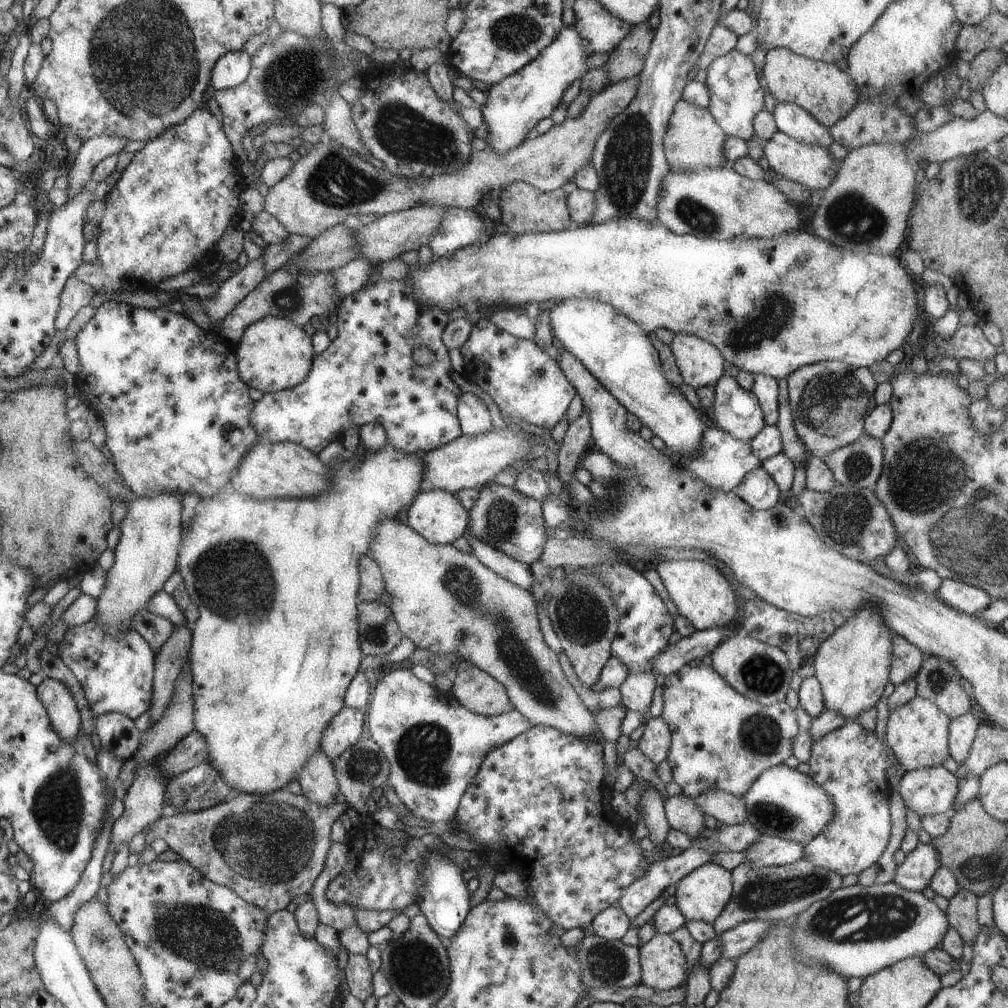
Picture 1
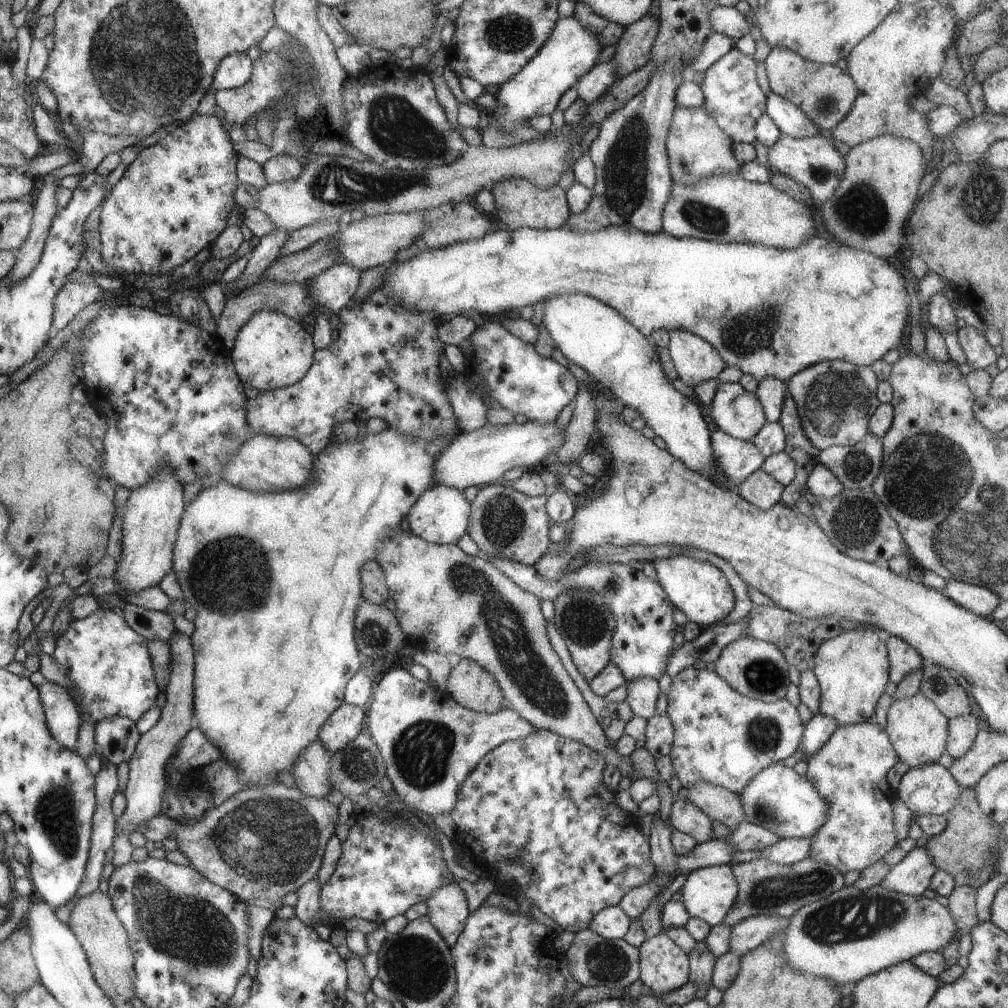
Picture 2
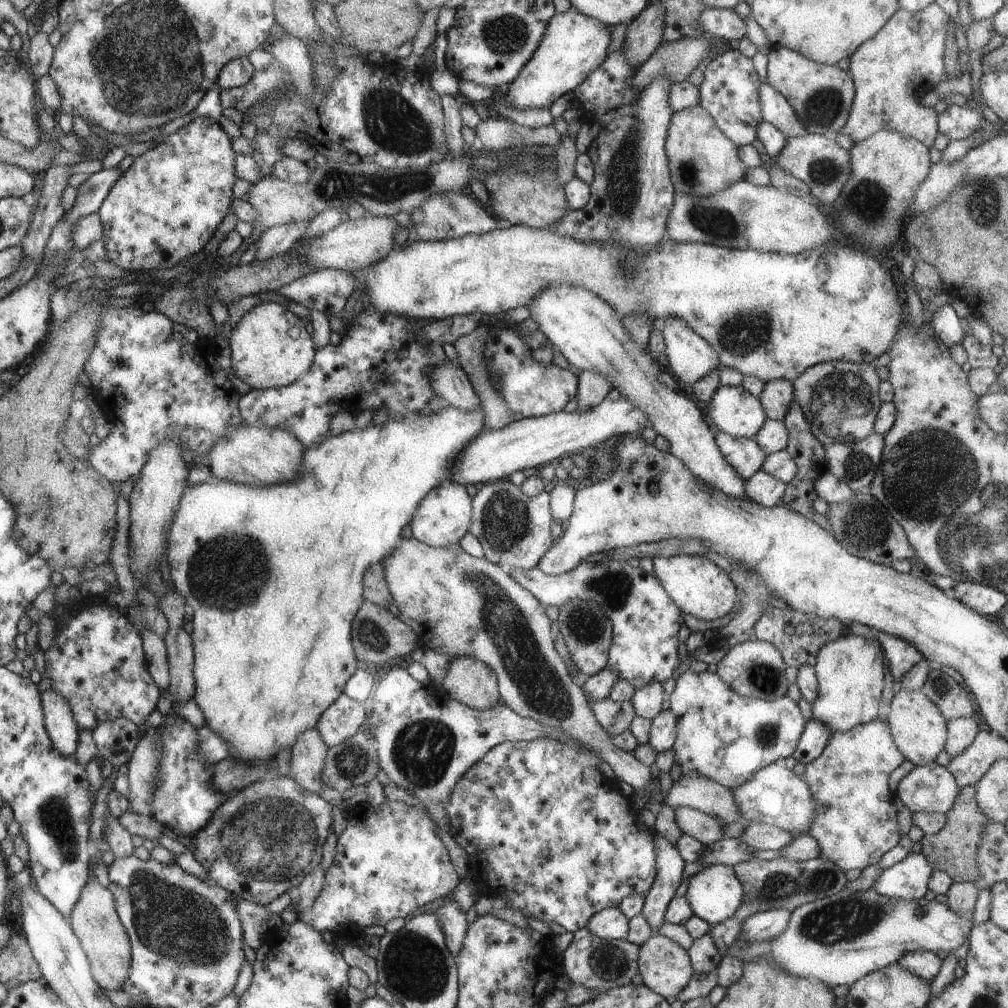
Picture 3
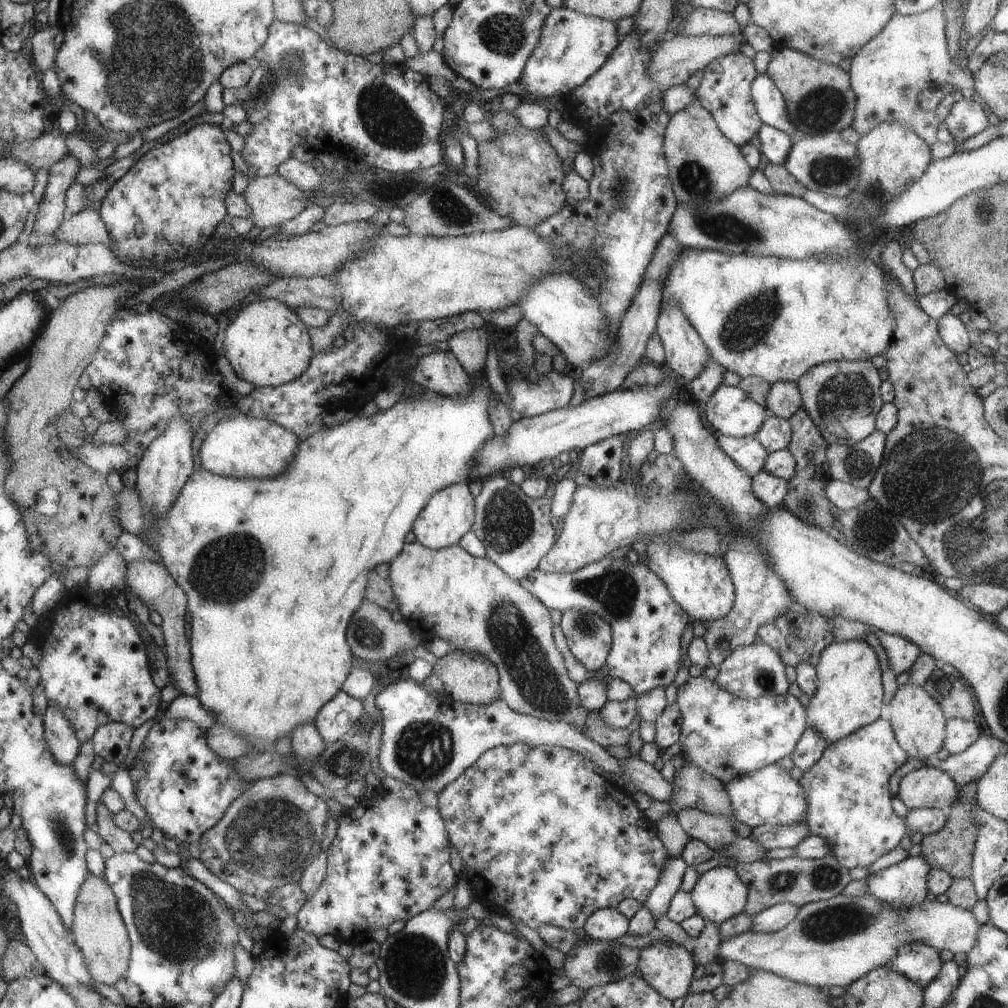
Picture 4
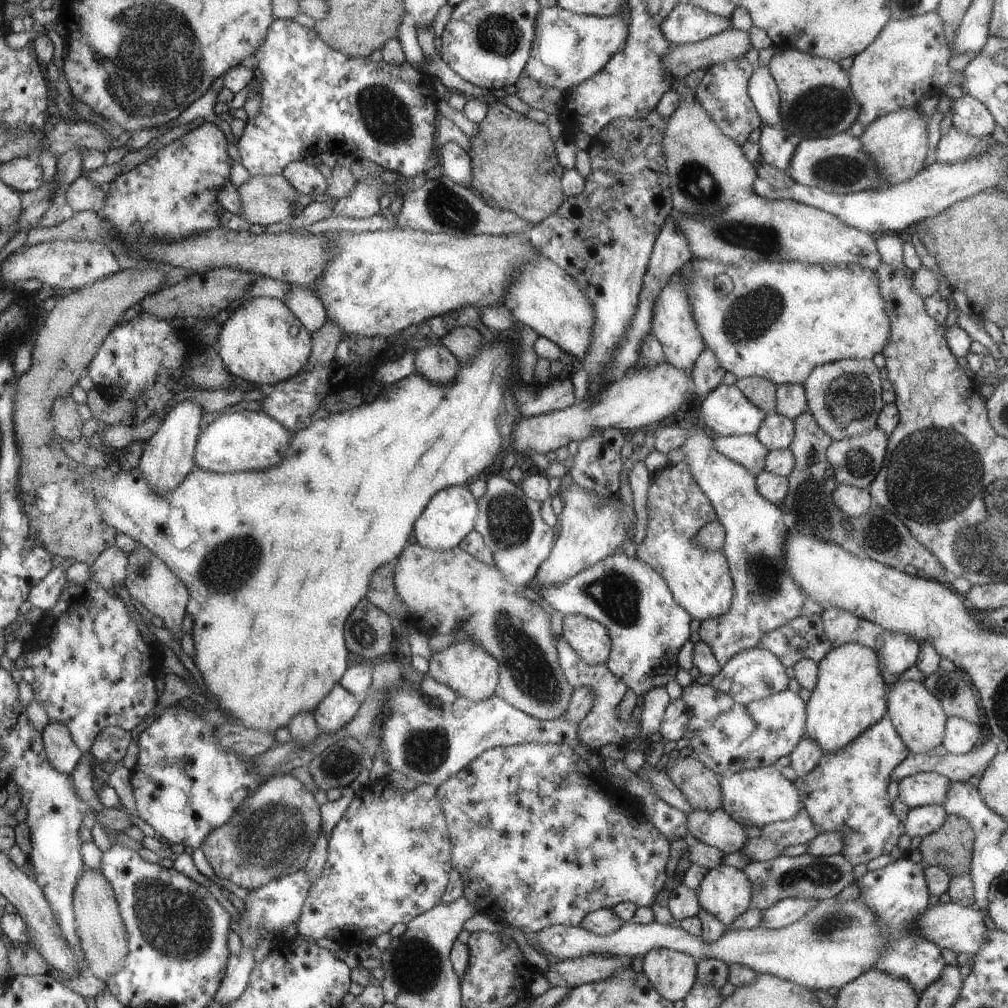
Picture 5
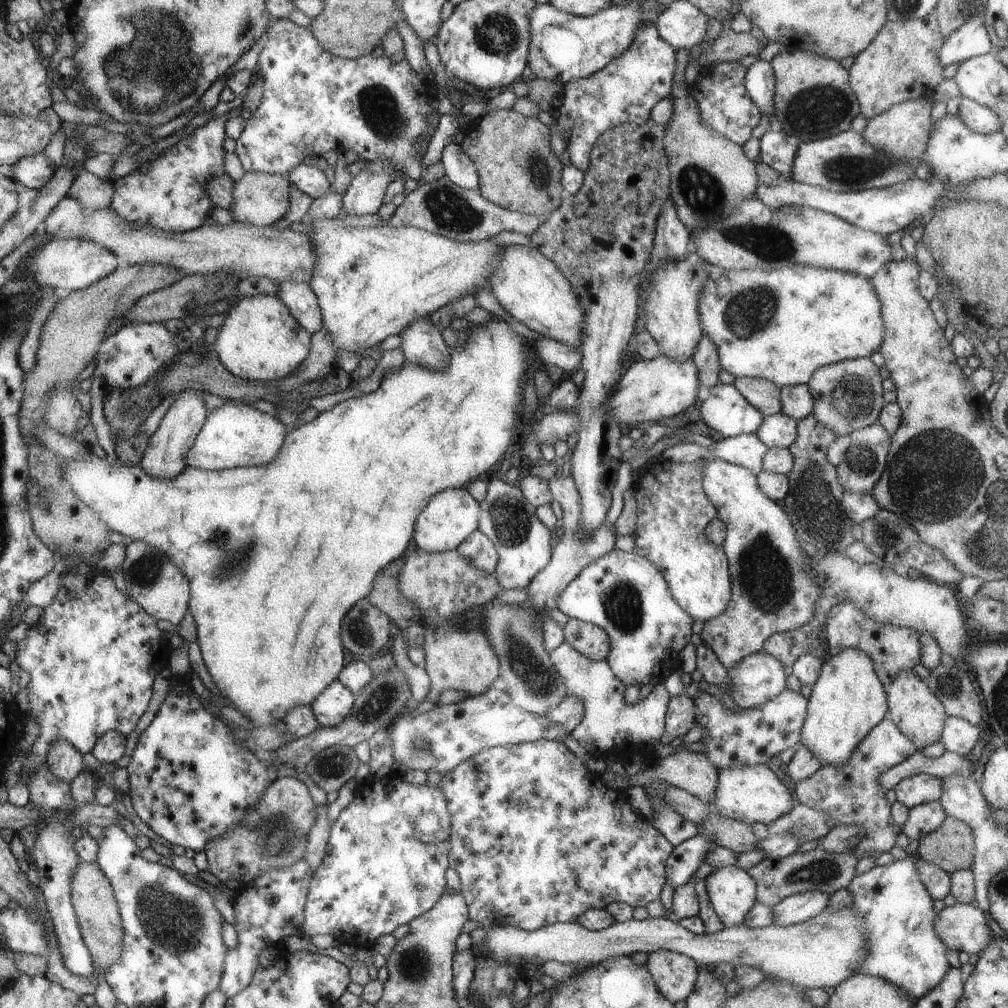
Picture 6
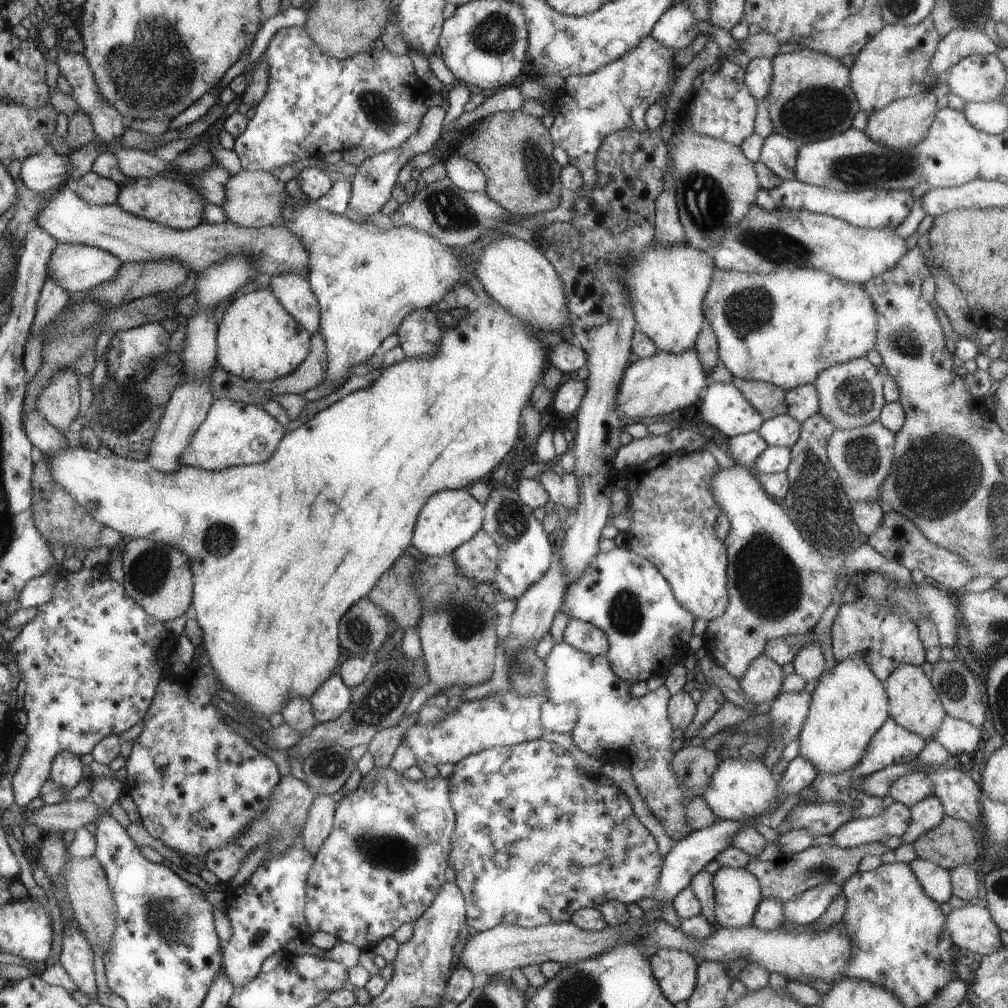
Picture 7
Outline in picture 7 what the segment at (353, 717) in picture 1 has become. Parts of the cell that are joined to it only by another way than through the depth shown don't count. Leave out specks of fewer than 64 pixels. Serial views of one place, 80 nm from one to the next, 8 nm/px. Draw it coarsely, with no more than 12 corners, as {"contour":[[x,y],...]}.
{"contour":[[335,673],[309,701],[318,724],[350,710],[353,694]]}

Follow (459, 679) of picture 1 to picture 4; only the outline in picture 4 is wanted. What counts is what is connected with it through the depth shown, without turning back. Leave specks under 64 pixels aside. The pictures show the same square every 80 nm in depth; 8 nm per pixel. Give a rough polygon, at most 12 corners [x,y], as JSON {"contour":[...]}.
{"contour":[[451,650],[432,673],[446,693],[493,704],[497,666],[478,652]]}

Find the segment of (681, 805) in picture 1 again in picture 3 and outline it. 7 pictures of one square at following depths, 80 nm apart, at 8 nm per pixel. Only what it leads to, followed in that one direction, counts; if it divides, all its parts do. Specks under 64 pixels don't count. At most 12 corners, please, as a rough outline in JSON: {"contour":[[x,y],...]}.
{"contour":[[684,806],[678,828],[706,847],[727,838],[714,816]]}

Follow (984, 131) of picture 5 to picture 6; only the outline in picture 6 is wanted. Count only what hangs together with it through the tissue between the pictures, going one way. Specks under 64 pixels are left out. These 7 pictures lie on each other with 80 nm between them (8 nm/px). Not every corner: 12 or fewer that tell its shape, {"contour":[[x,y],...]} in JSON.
{"contour":[[964,96],[957,115],[975,133],[1001,130],[996,112]]}

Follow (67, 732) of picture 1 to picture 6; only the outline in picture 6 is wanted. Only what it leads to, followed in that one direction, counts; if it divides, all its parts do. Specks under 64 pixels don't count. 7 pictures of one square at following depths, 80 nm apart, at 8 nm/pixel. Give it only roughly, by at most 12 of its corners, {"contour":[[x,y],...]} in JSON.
{"contour":[[70,742],[49,748],[47,767],[70,782],[85,768]]}

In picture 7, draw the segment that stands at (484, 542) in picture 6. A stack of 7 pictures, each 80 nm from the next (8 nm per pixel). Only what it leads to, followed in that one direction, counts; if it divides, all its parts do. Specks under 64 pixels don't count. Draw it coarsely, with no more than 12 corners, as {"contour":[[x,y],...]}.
{"contour":[[478,531],[452,554],[461,573],[494,582],[500,552]]}

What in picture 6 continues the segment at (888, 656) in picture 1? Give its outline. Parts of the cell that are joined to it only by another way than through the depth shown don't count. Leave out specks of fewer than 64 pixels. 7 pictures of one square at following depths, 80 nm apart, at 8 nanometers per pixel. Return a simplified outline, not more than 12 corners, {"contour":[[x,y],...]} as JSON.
{"contour":[[847,648],[823,662],[801,742],[846,764],[885,718],[874,661]]}

